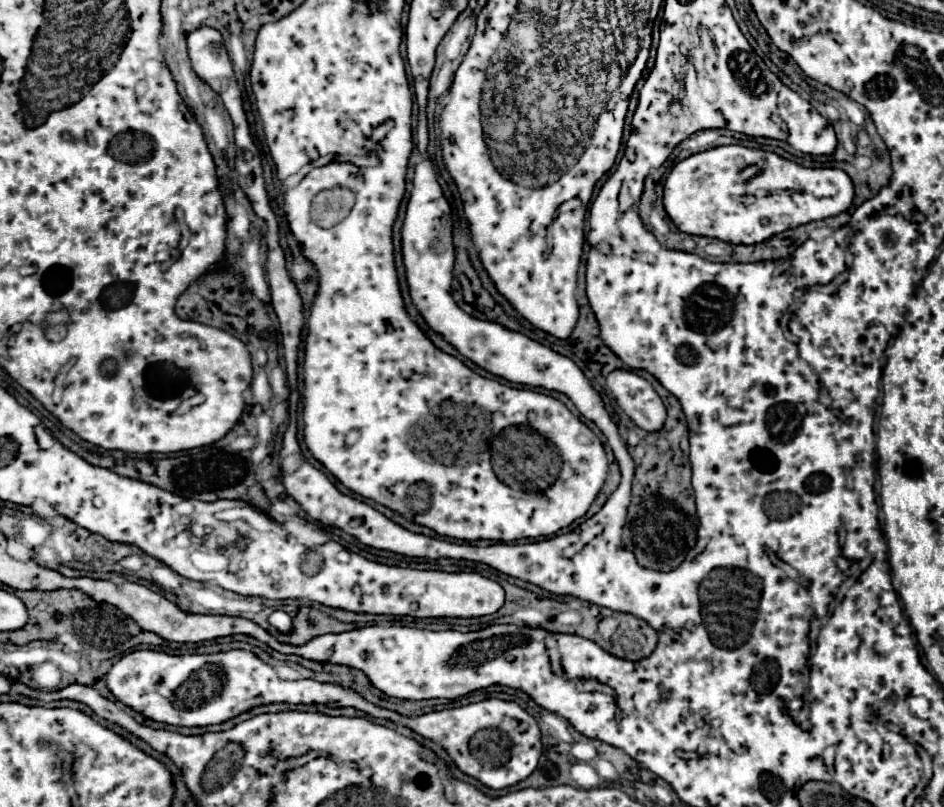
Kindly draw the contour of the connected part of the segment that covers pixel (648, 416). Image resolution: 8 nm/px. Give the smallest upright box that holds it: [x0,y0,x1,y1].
[606,370,666,432]

